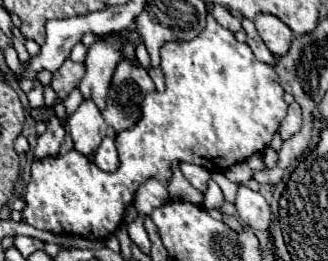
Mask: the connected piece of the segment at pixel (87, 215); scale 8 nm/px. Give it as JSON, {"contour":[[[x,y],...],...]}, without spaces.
{"contour":[[[207,17],[207,27],[193,41],[165,43],[161,47],[161,67],[165,75],[165,91],[147,93],[141,103],[141,117],[137,123],[131,129],[119,131],[115,137],[119,153],[117,171],[101,171],[77,149],[71,149],[65,155],[35,159],[31,165],[31,181],[25,191],[25,209],[21,211],[23,223],[51,233],[105,241],[121,227],[125,209],[133,205],[141,183],[151,177],[161,183],[169,183],[173,169],[181,163],[201,165],[211,173],[225,173],[229,167],[247,161],[251,155],[261,155],[287,115],[287,103],[283,101],[285,91],[273,67],[259,61],[247,43],[239,43],[235,35],[221,27],[213,17]]]}

